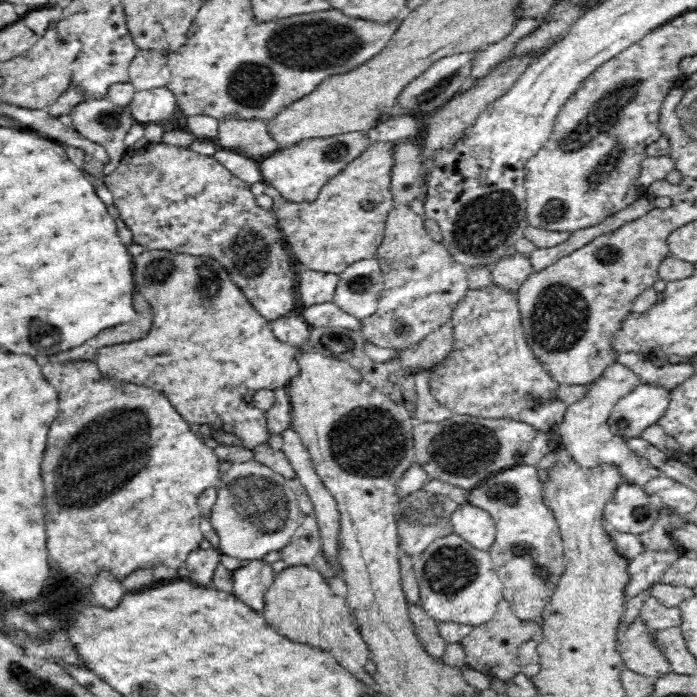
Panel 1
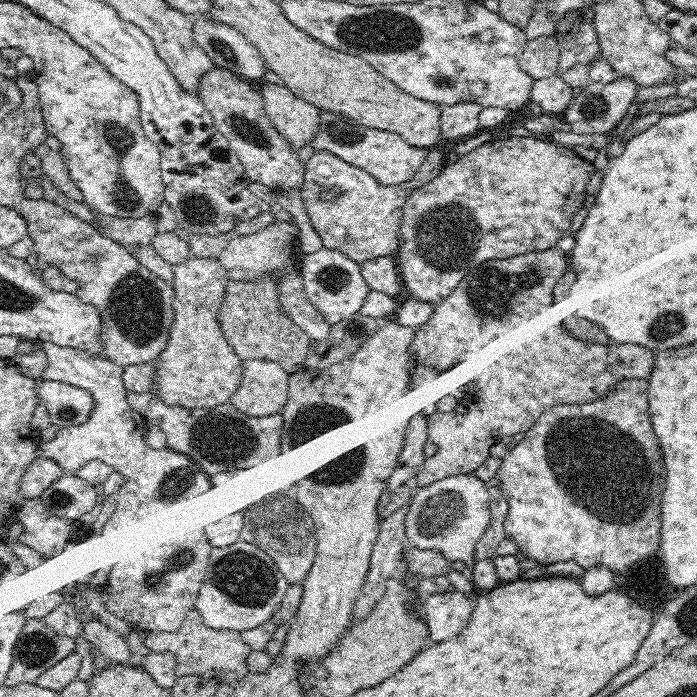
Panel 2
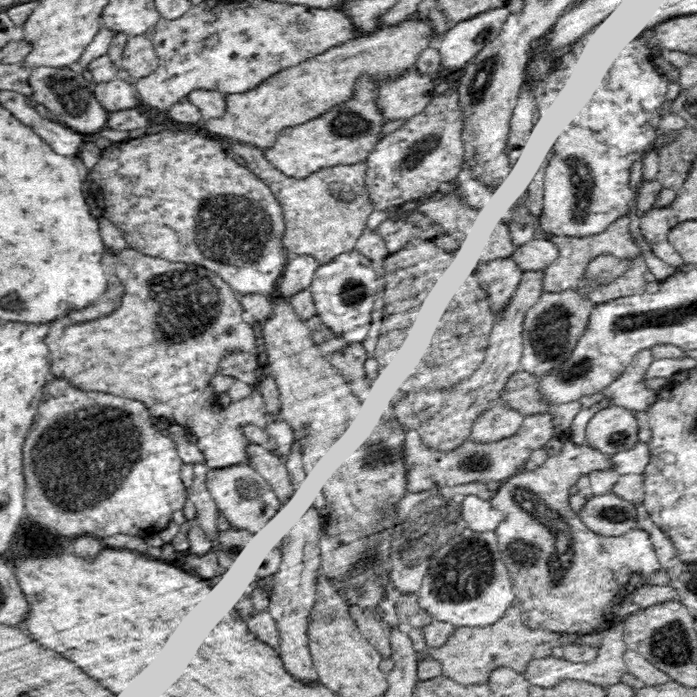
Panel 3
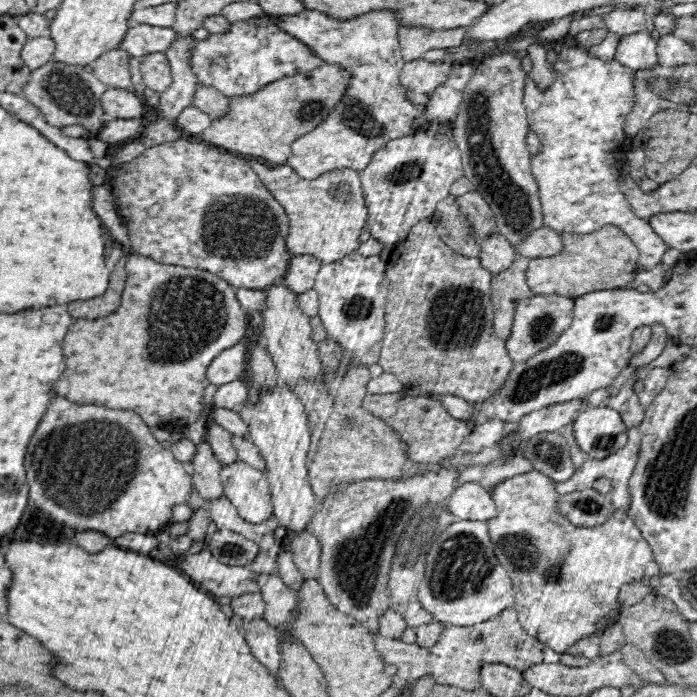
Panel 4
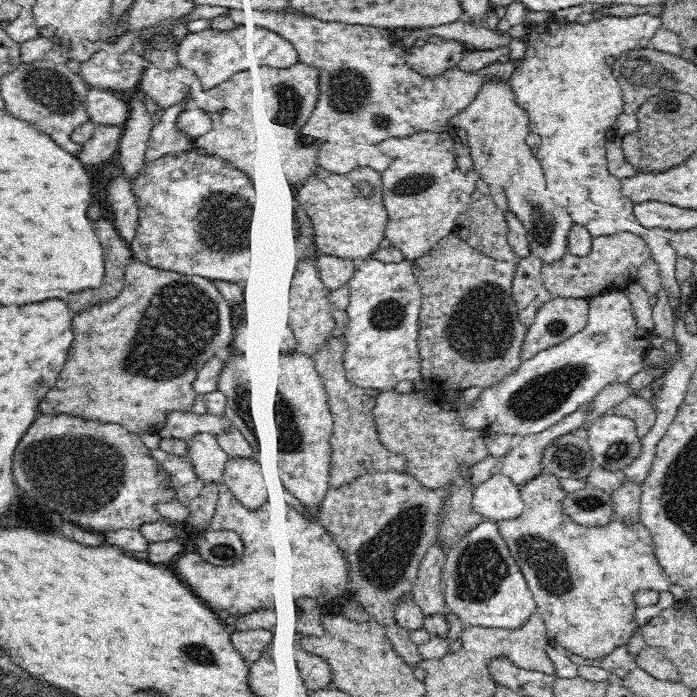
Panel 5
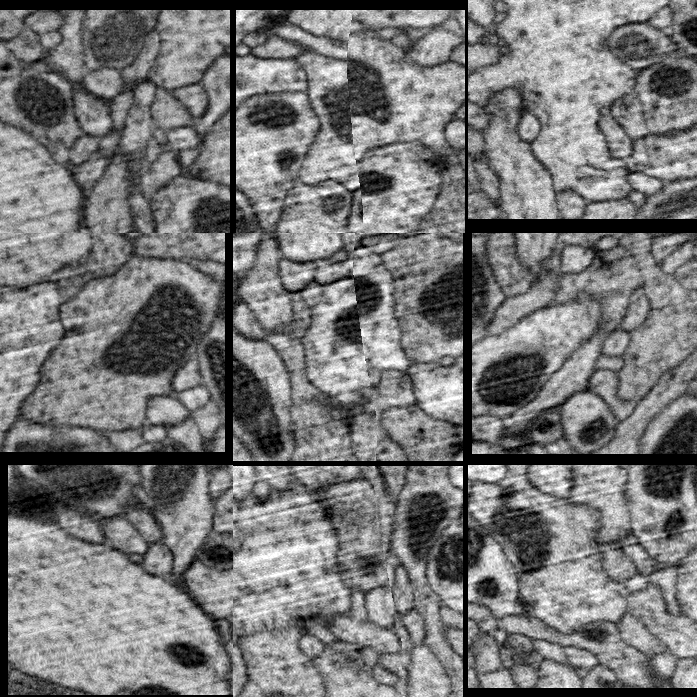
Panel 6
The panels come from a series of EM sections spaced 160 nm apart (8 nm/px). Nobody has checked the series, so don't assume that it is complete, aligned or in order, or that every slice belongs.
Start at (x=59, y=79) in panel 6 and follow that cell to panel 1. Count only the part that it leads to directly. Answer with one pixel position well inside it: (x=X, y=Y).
(x=98, y=120)

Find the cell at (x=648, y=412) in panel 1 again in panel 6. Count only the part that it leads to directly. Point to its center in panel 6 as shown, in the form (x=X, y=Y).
(x=589, y=424)

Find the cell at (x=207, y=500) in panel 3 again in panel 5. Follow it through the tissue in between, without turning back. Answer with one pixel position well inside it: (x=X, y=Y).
(x=209, y=460)

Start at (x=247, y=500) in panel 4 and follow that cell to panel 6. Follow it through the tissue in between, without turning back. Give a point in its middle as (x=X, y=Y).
(x=238, y=470)

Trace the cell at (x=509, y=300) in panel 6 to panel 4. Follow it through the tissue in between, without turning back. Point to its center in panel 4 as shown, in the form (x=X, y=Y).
(x=540, y=320)

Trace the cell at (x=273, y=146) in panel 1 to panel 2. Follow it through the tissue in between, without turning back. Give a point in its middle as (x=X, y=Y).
(x=458, y=119)

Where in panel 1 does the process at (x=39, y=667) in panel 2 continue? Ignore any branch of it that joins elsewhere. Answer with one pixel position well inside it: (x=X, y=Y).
(x=671, y=642)

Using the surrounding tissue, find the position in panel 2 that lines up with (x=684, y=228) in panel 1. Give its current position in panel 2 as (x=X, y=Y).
(x=7, y=218)

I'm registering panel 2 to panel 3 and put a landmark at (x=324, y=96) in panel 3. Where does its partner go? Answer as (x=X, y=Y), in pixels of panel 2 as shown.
(x=356, y=97)

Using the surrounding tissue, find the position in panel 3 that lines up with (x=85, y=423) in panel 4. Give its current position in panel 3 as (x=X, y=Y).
(x=77, y=417)

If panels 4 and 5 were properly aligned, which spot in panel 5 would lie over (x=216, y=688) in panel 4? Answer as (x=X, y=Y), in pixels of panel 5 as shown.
(x=219, y=694)

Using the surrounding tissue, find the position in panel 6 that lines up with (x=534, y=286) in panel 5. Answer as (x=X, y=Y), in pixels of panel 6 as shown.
(x=518, y=257)

